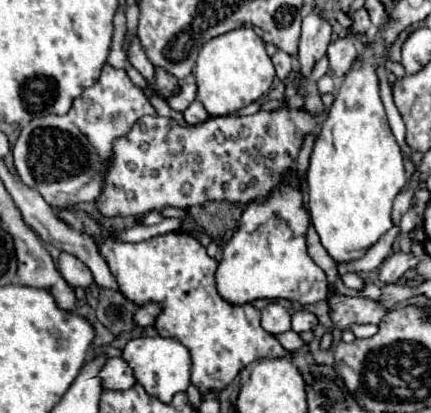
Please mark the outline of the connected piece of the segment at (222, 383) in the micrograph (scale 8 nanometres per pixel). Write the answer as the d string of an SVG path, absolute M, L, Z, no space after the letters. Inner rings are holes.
M69 207L53 209L53 213L71 229L87 233L97 241L99 253L117 277L121 293L129 301L137 305L157 301L163 305L161 317L155 321L155 329L161 337L179 339L189 349L191 381L201 389L201 393L215 397L217 391L225 389L255 359L285 355L279 341L275 341L275 337L265 333L261 327L261 313L253 305L231 305L217 293L215 271L219 261L209 257L205 247L193 235L175 231L141 243L123 243L115 237L115 233L105 229L85 211Z

